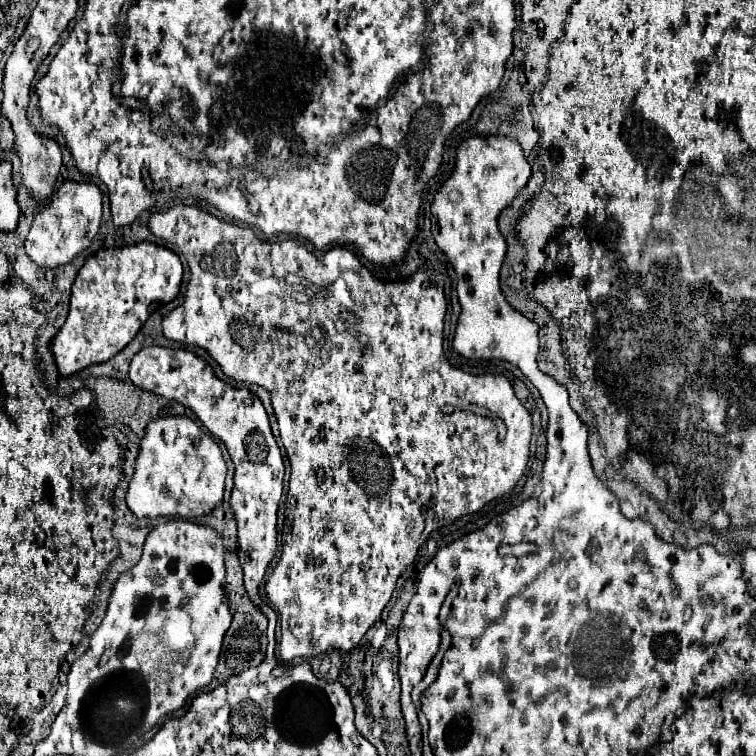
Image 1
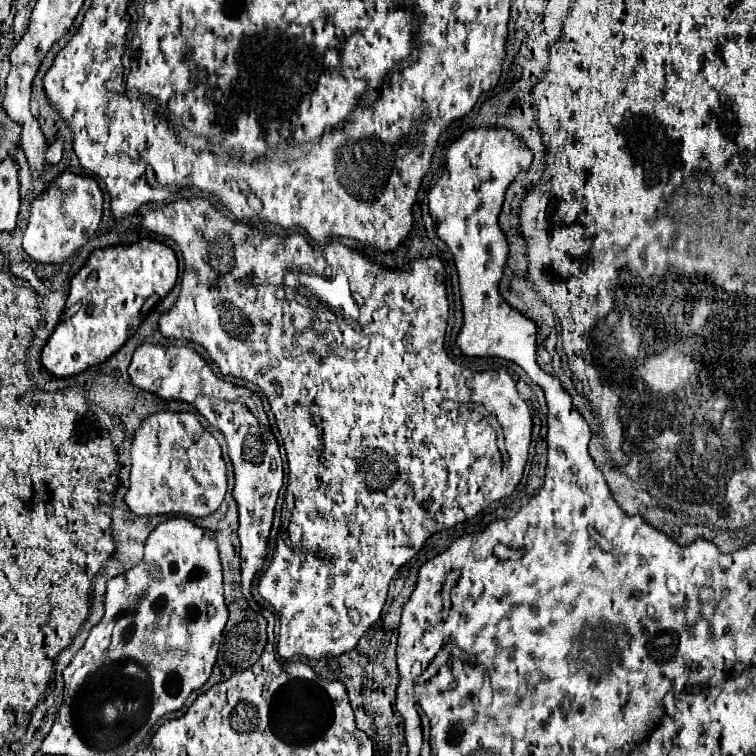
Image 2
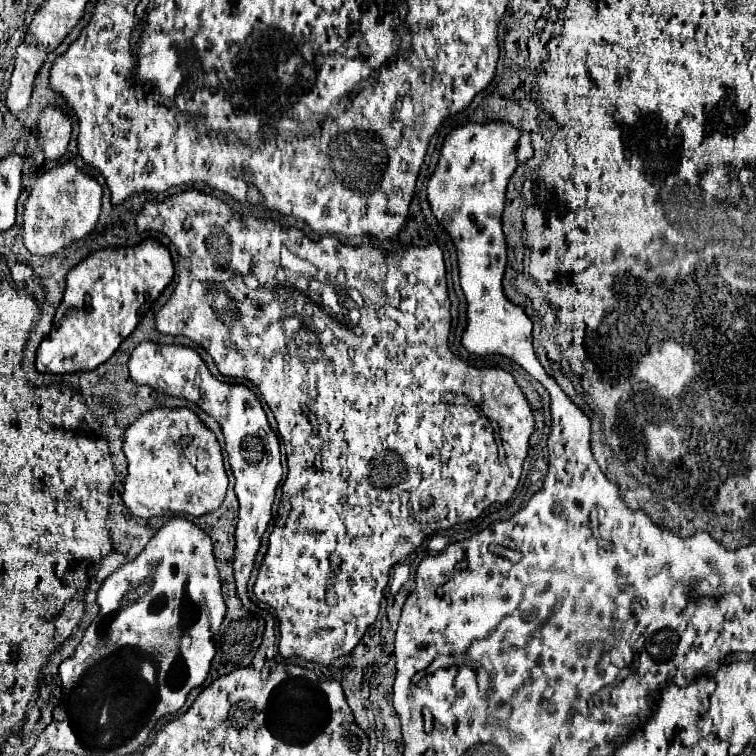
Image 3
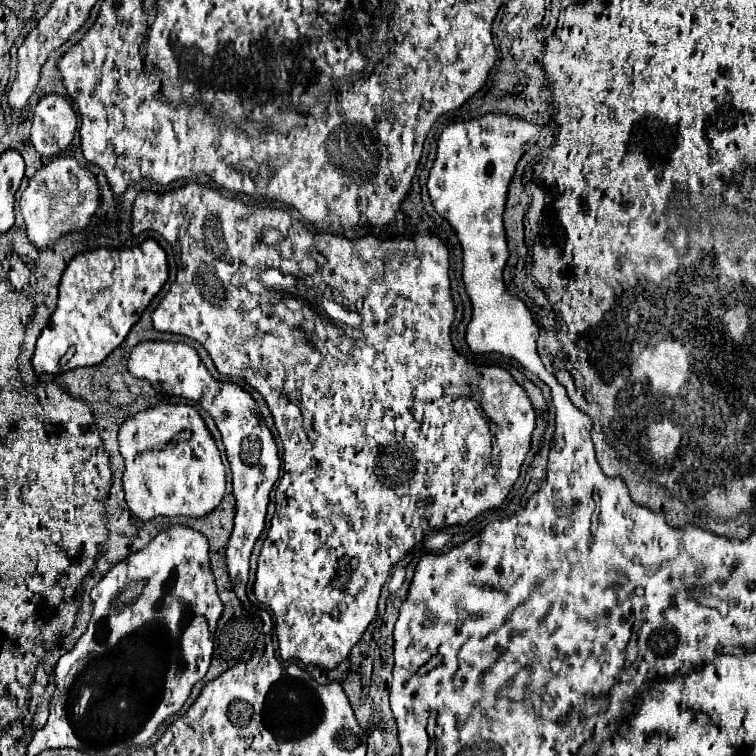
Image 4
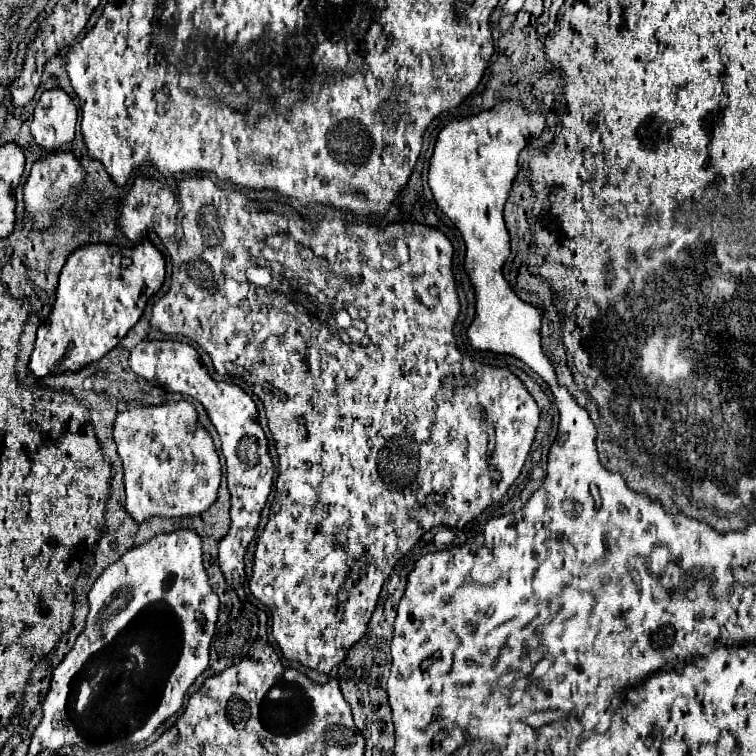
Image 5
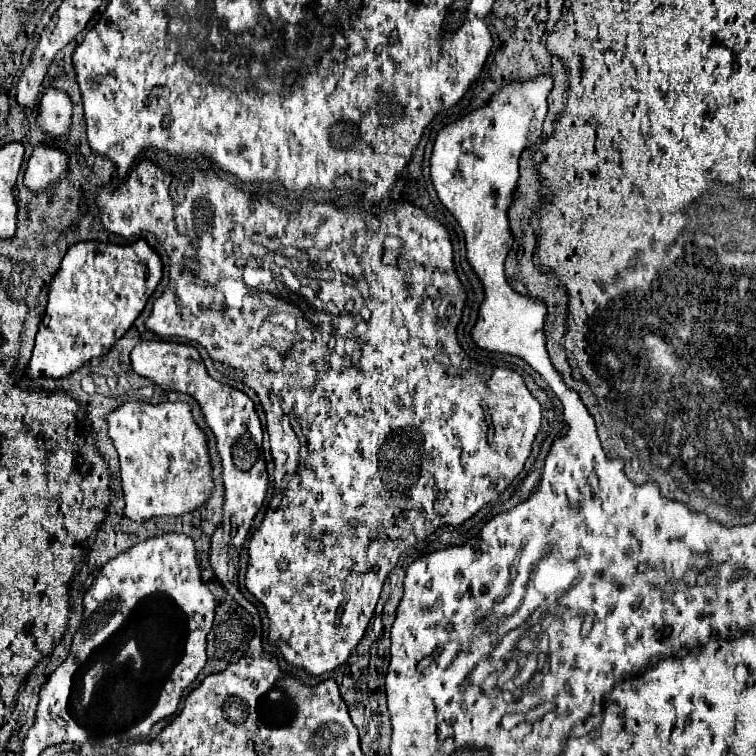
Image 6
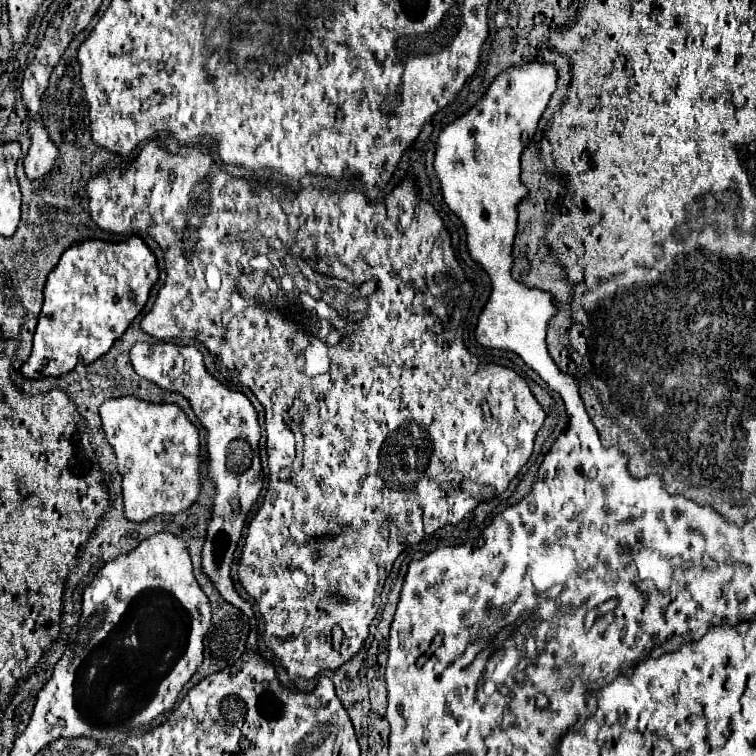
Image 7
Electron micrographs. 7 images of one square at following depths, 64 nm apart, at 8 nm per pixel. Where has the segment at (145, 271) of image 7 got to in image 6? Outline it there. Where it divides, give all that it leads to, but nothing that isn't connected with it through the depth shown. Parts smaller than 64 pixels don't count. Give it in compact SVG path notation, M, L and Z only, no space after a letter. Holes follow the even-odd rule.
M142 238L126 246L106 242L78 242L70 246L50 280L46 314L40 322L26 374L30 378L62 378L92 358L104 356L140 316L160 278L160 256Z

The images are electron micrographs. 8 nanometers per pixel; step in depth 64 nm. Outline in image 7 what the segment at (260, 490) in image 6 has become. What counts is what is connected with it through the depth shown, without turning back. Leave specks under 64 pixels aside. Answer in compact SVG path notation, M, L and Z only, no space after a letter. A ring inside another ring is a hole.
M156 342L156 344L134 344L130 350L130 360L134 372L156 386L180 392L188 398L196 418L206 428L206 474L212 478L216 486L216 494L212 500L212 520L208 522L208 536L204 542L204 574L212 580L214 588L222 594L222 598L234 604L249 618L254 618L251 604L244 602L232 584L230 566L234 560L234 550L244 530L246 516L256 502L262 490L262 466L260 466L260 426L258 416L252 402L242 394L228 390L222 382L212 378L206 368L202 354L194 346L178 346L172 342ZM240 440L240 442L236 442Z

